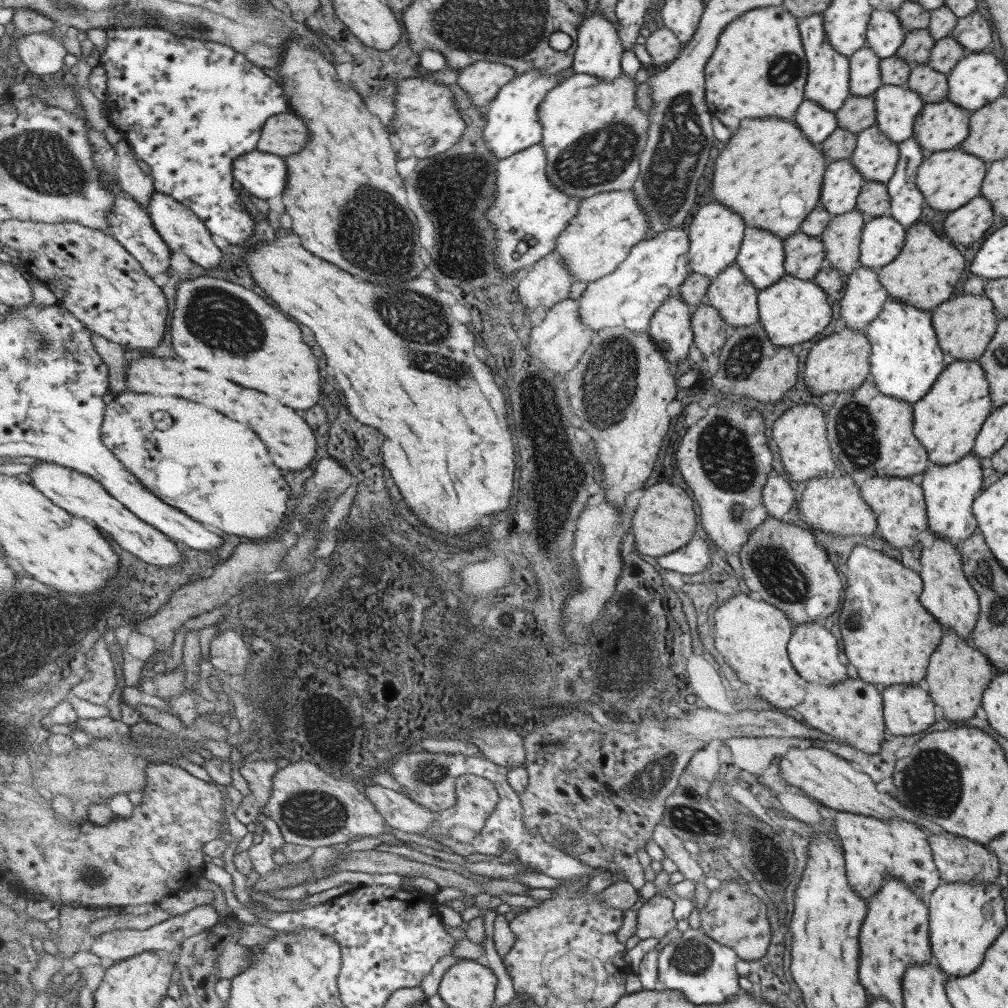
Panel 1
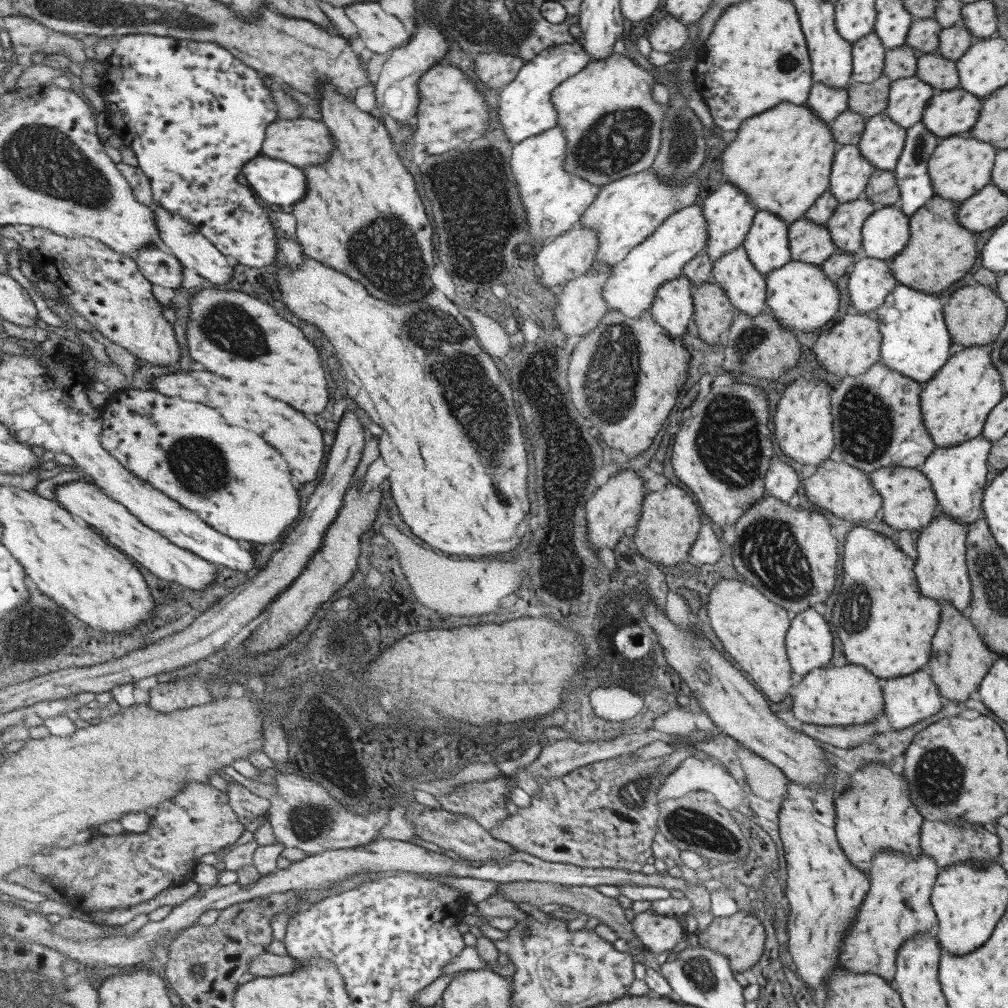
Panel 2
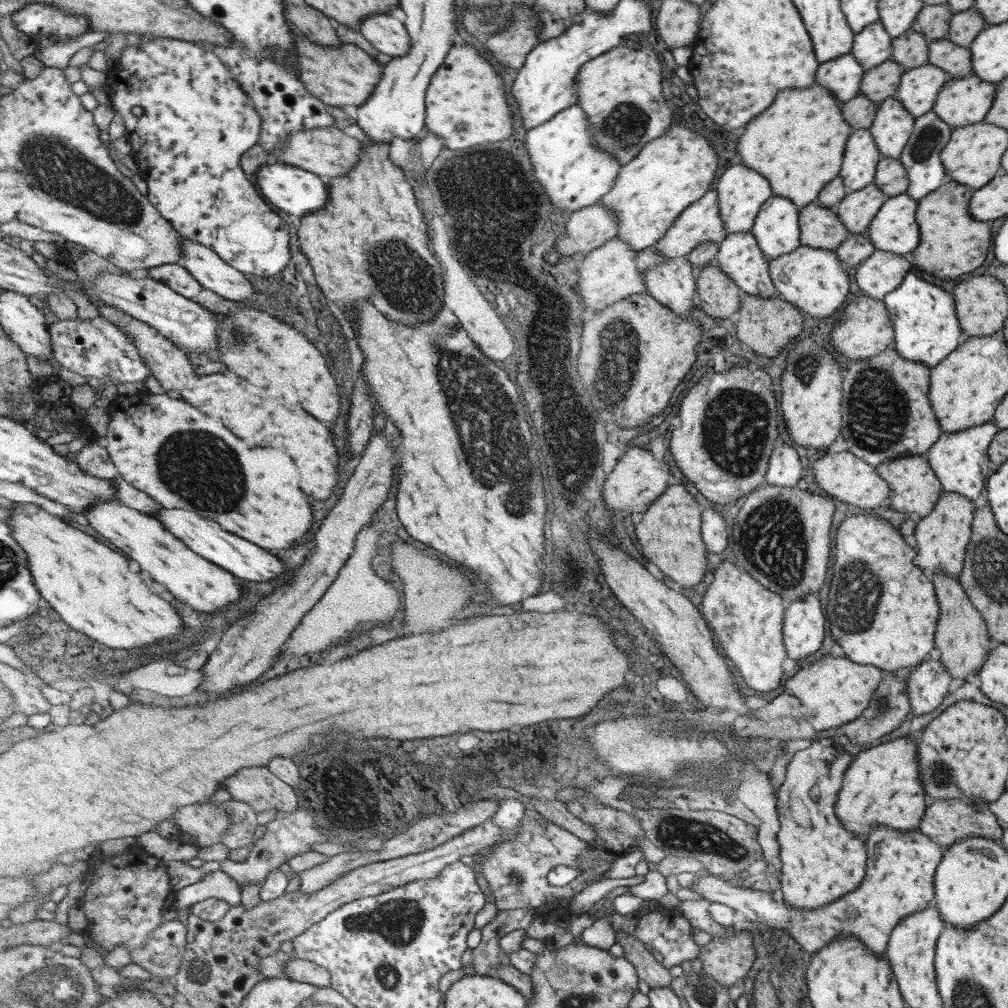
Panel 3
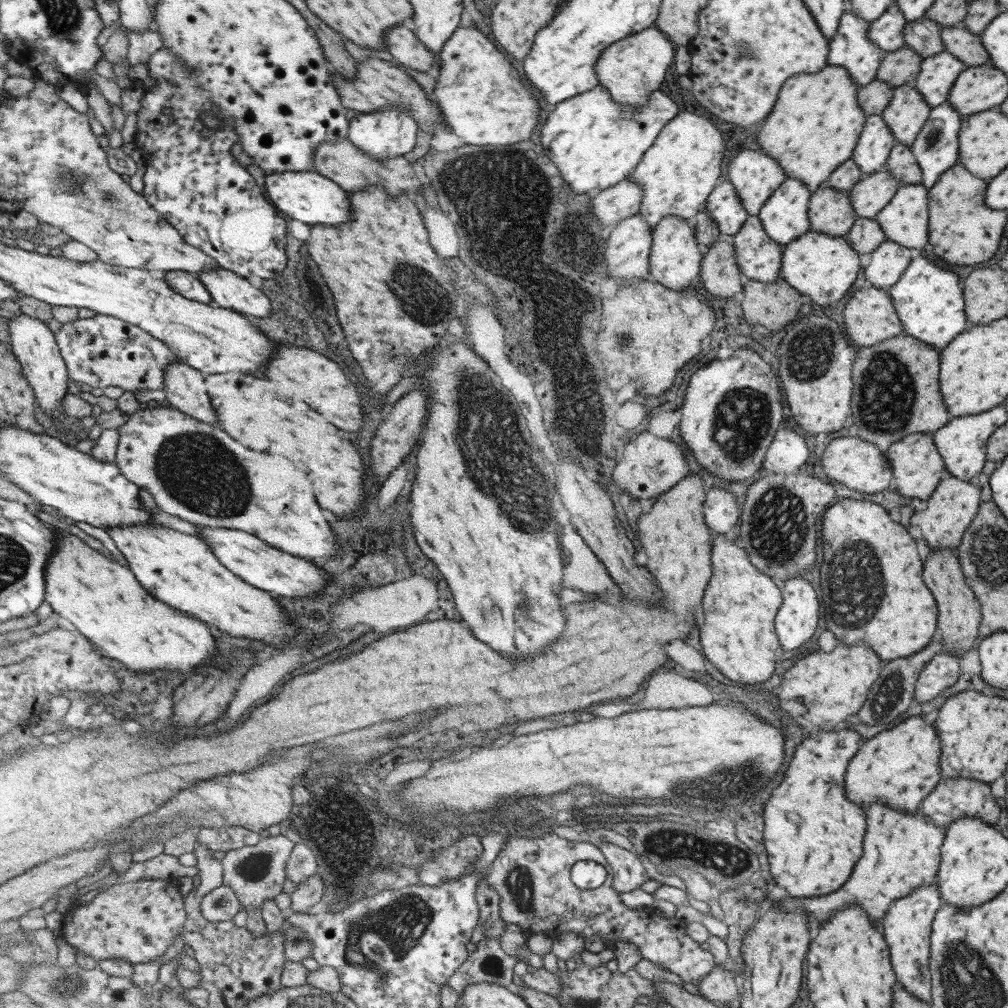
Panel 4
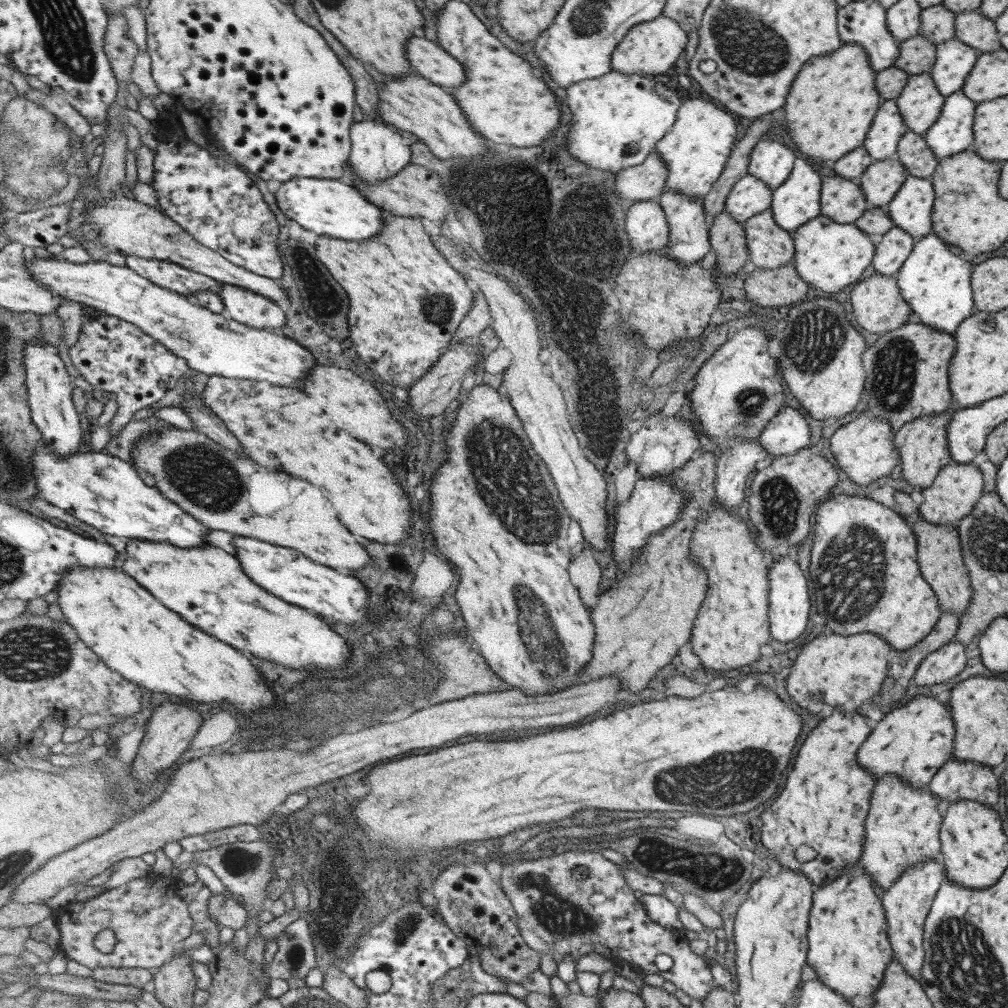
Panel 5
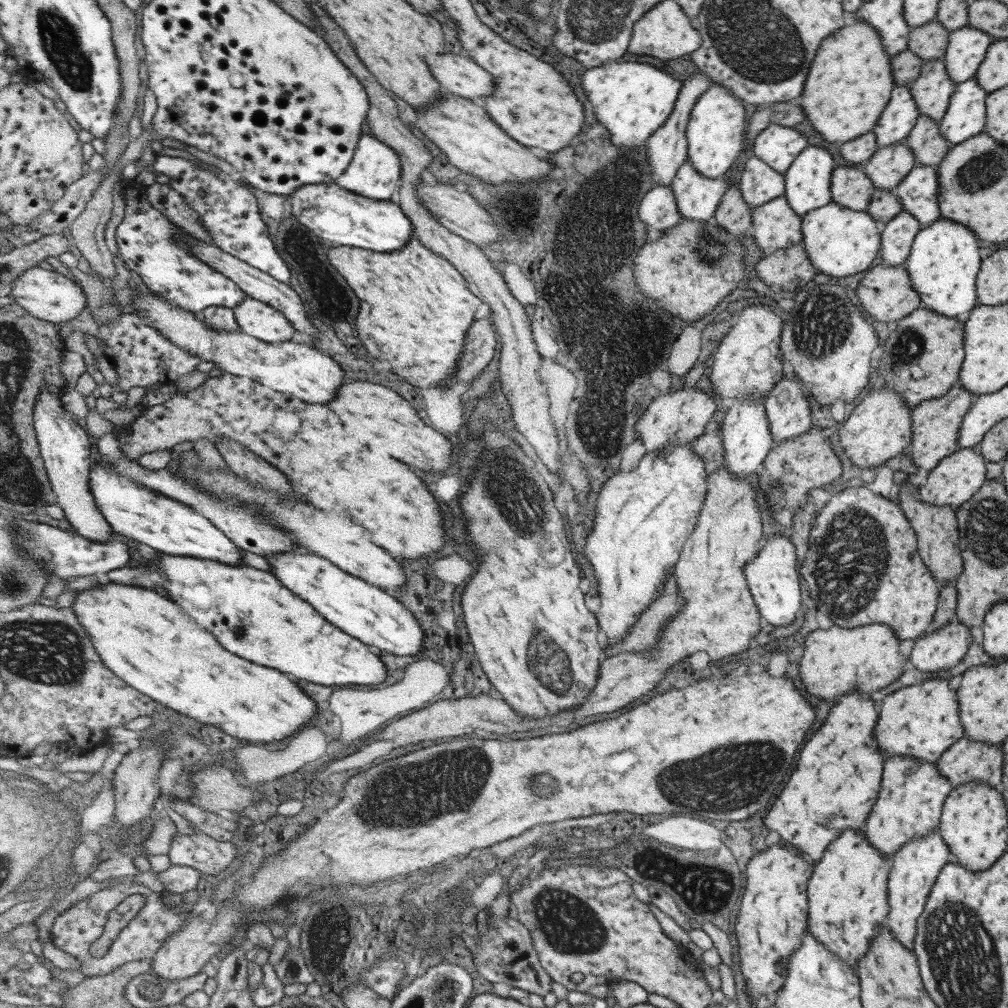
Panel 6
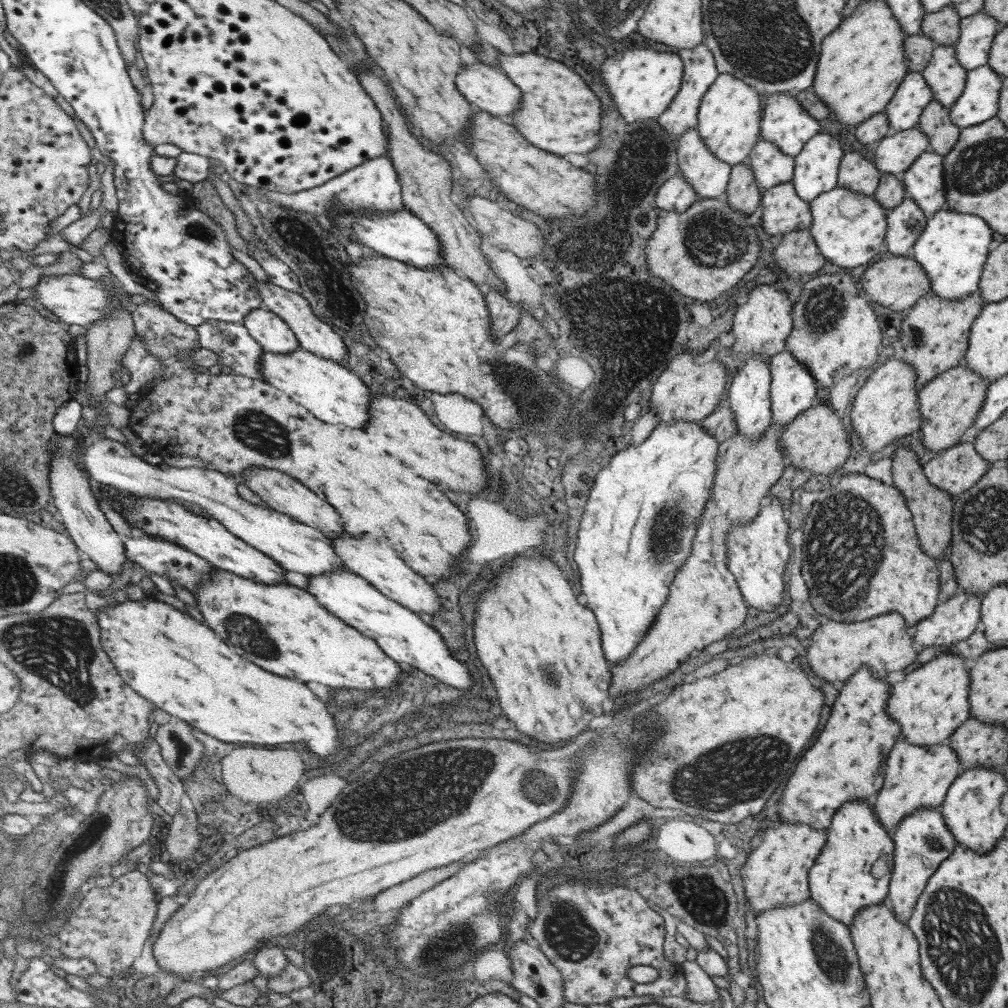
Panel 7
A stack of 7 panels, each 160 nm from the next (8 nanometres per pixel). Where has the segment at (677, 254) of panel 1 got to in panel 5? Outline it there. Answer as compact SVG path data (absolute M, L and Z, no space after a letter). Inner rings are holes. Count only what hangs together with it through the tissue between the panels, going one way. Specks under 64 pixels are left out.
M746 174L736 180L724 200L724 211L743 223L770 206L772 190L757 176Z

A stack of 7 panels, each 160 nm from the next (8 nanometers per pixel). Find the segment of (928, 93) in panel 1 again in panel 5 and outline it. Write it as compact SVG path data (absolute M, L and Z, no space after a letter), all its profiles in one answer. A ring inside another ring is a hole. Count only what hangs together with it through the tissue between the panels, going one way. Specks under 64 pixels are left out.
M978 9L956 13L954 22L954 38L973 48L977 54L999 50L1001 45L995 22L985 18Z

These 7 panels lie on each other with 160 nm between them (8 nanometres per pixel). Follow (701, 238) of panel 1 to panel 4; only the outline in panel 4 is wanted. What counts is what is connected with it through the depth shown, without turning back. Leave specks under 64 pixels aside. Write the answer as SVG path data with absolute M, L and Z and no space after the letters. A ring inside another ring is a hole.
M756 150L729 154L726 180L734 185L748 216L758 216L771 193L786 179L771 156Z

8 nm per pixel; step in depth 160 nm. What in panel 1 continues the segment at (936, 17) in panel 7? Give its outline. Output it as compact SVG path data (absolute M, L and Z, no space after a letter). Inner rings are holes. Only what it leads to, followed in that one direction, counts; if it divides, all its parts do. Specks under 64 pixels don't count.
M849 95L843 105L834 112L834 117L837 127L857 134L874 124L875 97Z

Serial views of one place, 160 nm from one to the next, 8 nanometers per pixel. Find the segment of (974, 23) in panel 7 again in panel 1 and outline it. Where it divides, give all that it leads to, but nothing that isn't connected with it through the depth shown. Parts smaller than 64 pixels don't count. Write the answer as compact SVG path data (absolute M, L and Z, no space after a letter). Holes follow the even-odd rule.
M882 84L873 92L875 120L882 132L893 144L912 136L912 128L919 110L924 105L919 95L907 86Z

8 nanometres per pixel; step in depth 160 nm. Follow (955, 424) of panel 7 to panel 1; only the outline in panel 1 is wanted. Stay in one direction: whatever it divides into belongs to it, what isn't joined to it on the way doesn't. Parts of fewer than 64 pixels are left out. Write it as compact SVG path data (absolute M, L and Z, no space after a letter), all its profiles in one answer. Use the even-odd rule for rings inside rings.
M895 476L867 477L858 488L867 507L875 517L876 535L891 548L911 548L917 543L917 534L926 530L927 512L922 488L909 479Z

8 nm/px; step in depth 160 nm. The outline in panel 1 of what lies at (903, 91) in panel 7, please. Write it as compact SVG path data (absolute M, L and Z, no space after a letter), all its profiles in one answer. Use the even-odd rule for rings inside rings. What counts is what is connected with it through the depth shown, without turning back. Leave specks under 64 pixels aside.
M850 159L827 163L819 191L820 206L831 217L854 210L863 180Z

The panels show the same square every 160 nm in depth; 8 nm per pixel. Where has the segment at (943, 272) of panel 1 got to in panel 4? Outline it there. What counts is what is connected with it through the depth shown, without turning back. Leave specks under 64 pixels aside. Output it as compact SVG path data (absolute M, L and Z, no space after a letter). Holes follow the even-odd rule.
M955 164L939 175L927 191L928 241L931 252L939 260L957 266L971 266L989 260L997 250L1007 224L1005 210L993 210L984 200L987 179L967 172L963 165Z

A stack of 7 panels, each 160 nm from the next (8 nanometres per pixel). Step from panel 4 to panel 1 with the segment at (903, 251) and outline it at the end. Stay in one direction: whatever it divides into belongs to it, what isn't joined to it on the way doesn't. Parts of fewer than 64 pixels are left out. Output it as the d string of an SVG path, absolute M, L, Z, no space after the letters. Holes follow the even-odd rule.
M861 266L847 277L844 294L839 300L839 316L851 330L865 330L887 299L887 291L879 282L876 270Z

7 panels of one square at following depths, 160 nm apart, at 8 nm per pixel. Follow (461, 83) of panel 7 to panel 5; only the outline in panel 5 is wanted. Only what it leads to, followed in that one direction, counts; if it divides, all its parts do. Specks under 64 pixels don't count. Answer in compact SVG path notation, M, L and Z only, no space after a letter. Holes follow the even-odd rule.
M425 38L409 40L407 59L415 72L447 90L458 89L468 79L467 69L455 56L437 42Z

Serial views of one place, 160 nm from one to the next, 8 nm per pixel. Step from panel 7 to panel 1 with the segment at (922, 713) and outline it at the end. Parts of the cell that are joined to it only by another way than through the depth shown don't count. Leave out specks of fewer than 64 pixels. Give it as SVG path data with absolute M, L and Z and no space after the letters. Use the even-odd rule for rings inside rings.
M837 811L831 819L830 827L842 848L847 884L865 902L881 888L886 876L898 878L925 903L940 885L941 880L932 861L927 833L912 822L898 816L873 818Z

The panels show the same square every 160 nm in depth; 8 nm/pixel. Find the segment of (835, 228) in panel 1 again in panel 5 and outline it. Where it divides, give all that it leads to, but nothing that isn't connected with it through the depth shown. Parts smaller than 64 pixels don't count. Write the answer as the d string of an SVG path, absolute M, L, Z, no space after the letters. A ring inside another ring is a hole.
M894 155L871 164L856 181L868 206L884 207L906 177L905 168Z

